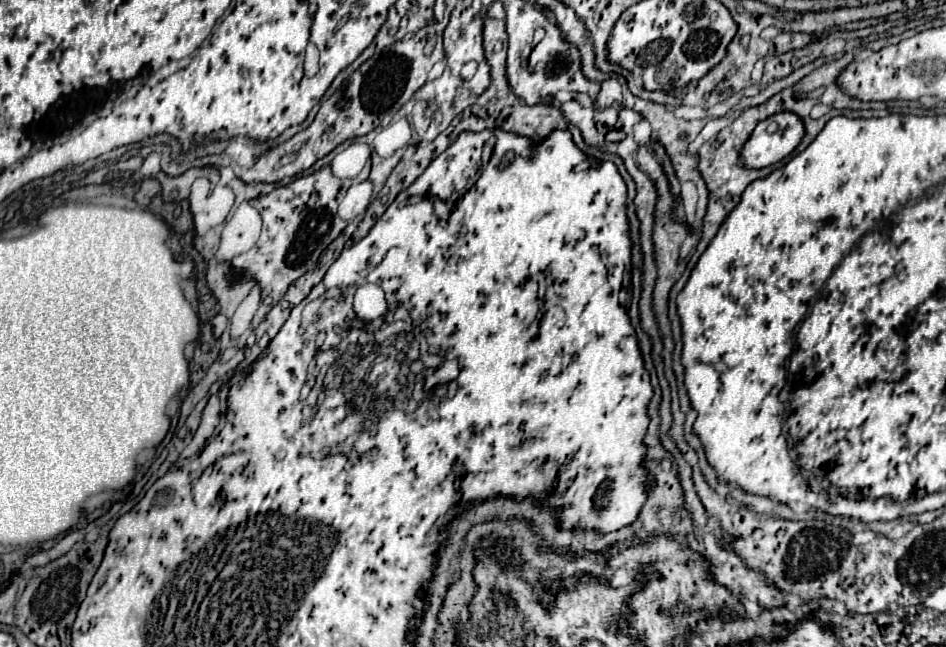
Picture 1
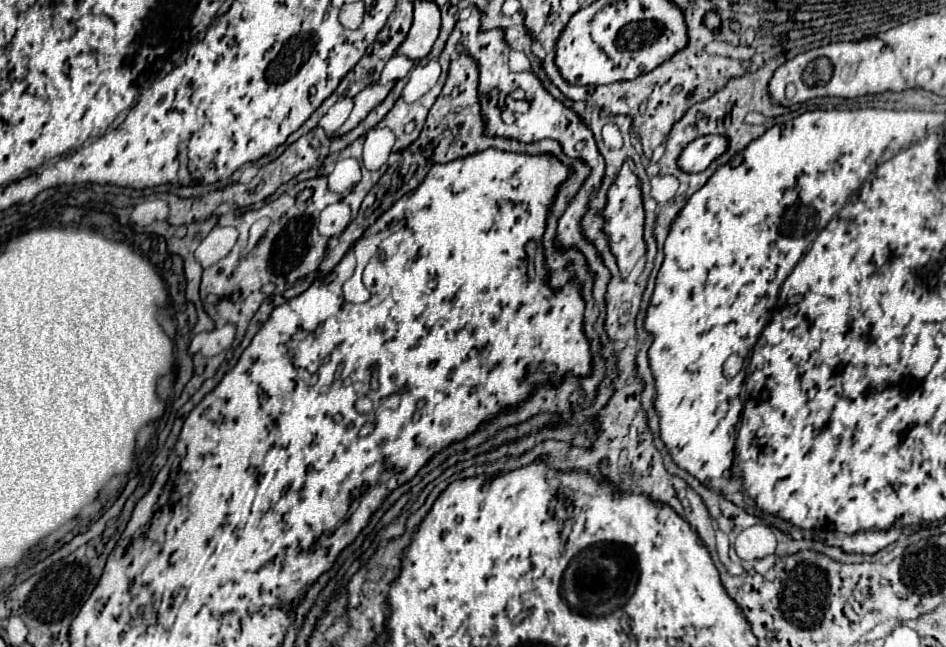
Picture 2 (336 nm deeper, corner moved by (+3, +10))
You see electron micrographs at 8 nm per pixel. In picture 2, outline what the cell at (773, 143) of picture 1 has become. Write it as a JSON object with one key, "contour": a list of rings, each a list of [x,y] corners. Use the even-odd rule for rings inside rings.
{"contour":[[[704,136],[690,142],[678,158],[678,166],[684,172],[702,172],[716,158],[720,158],[728,150],[728,136]]]}

